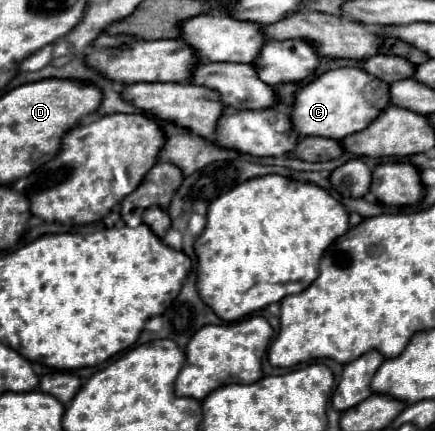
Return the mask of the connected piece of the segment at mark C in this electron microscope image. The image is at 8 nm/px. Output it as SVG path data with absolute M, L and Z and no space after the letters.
M341 67L325 71L295 93L291 109L291 125L299 137L327 137L341 139L357 129L365 129L381 109L389 105L389 85L369 77L357 67Z

